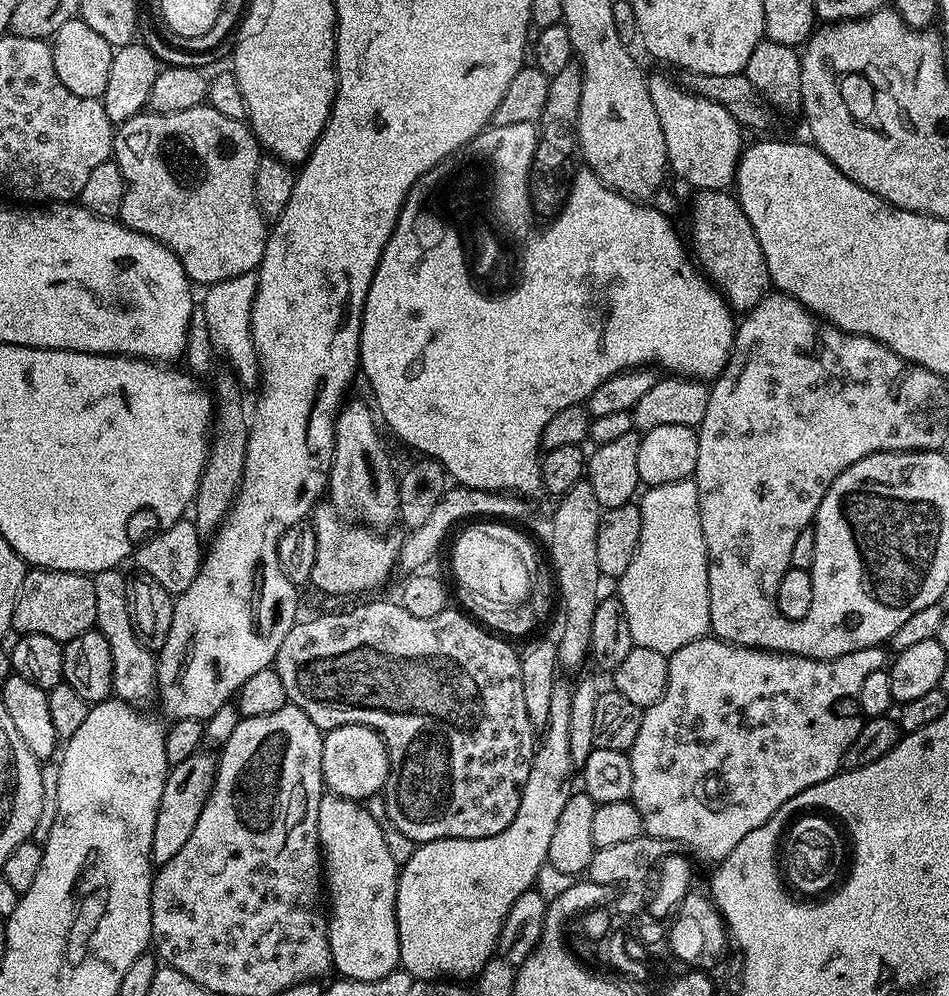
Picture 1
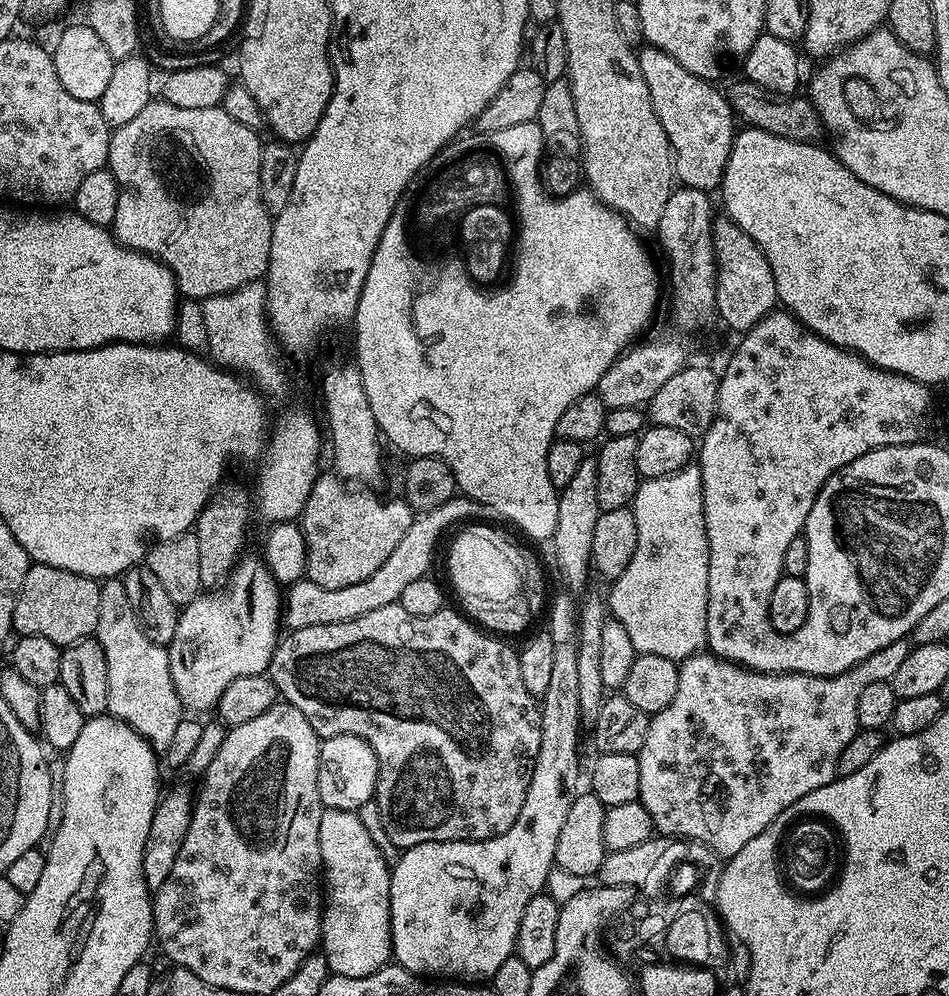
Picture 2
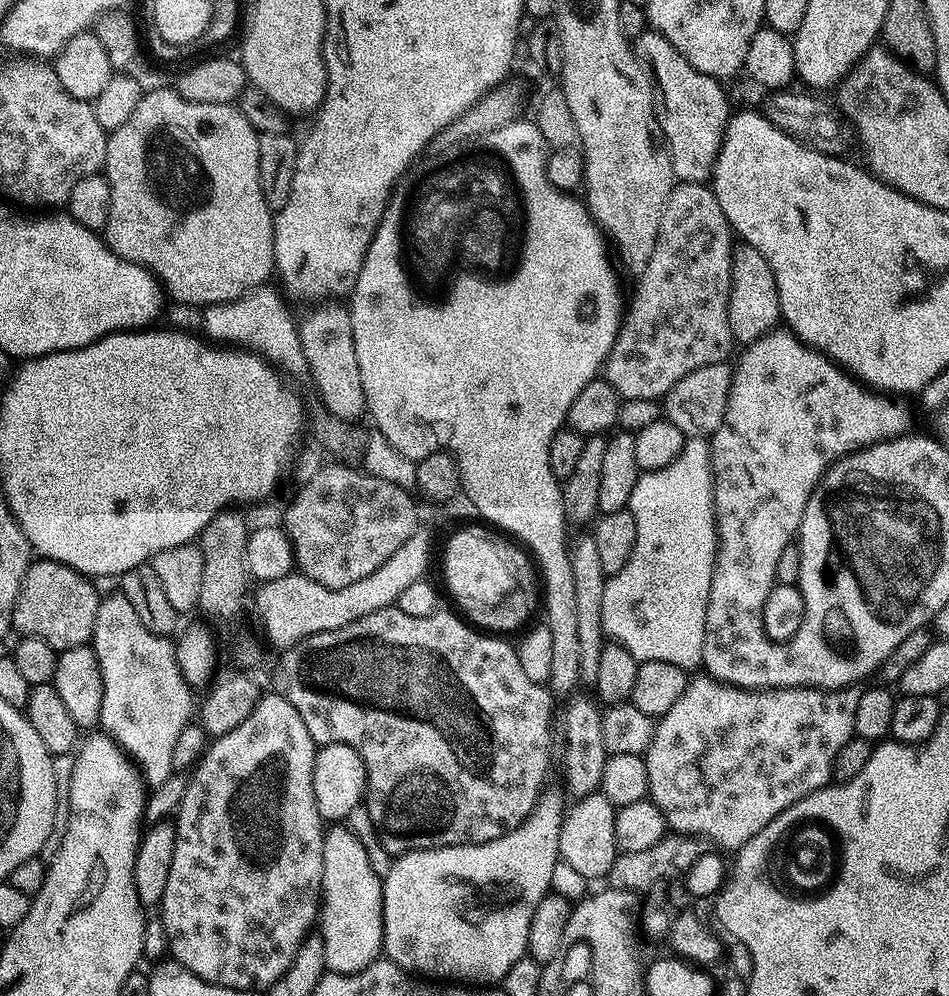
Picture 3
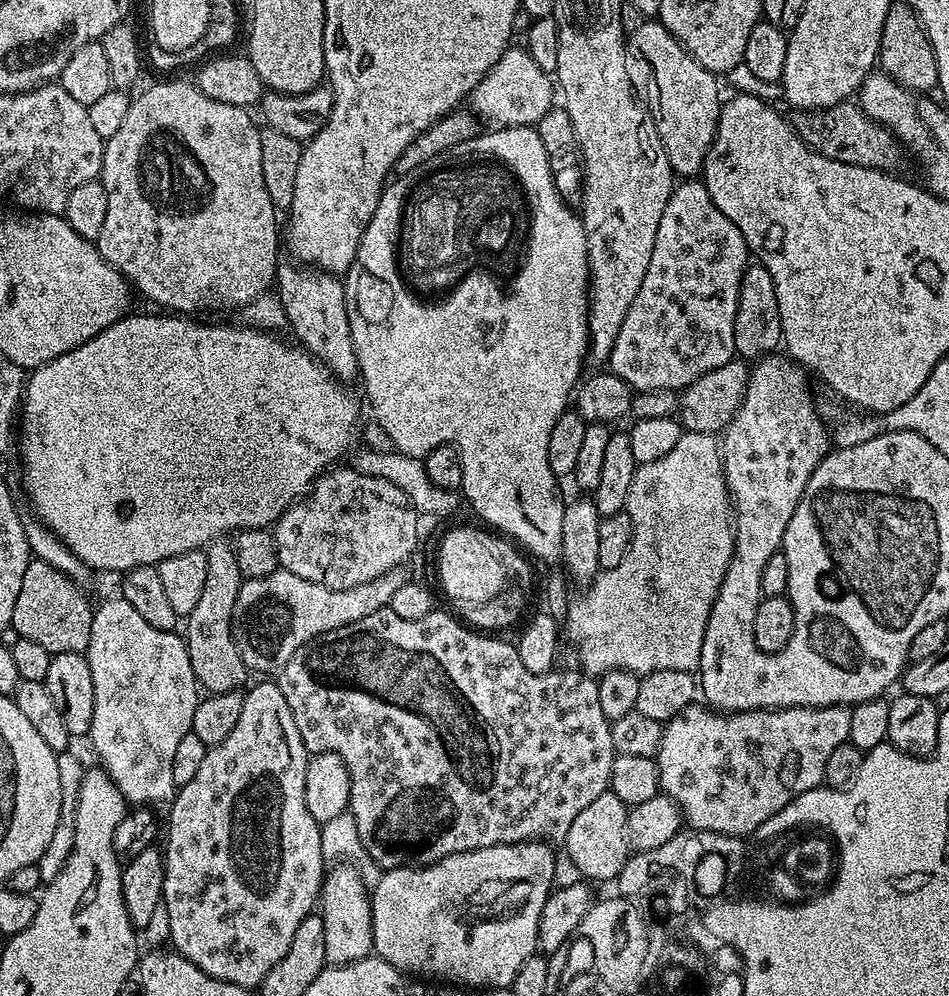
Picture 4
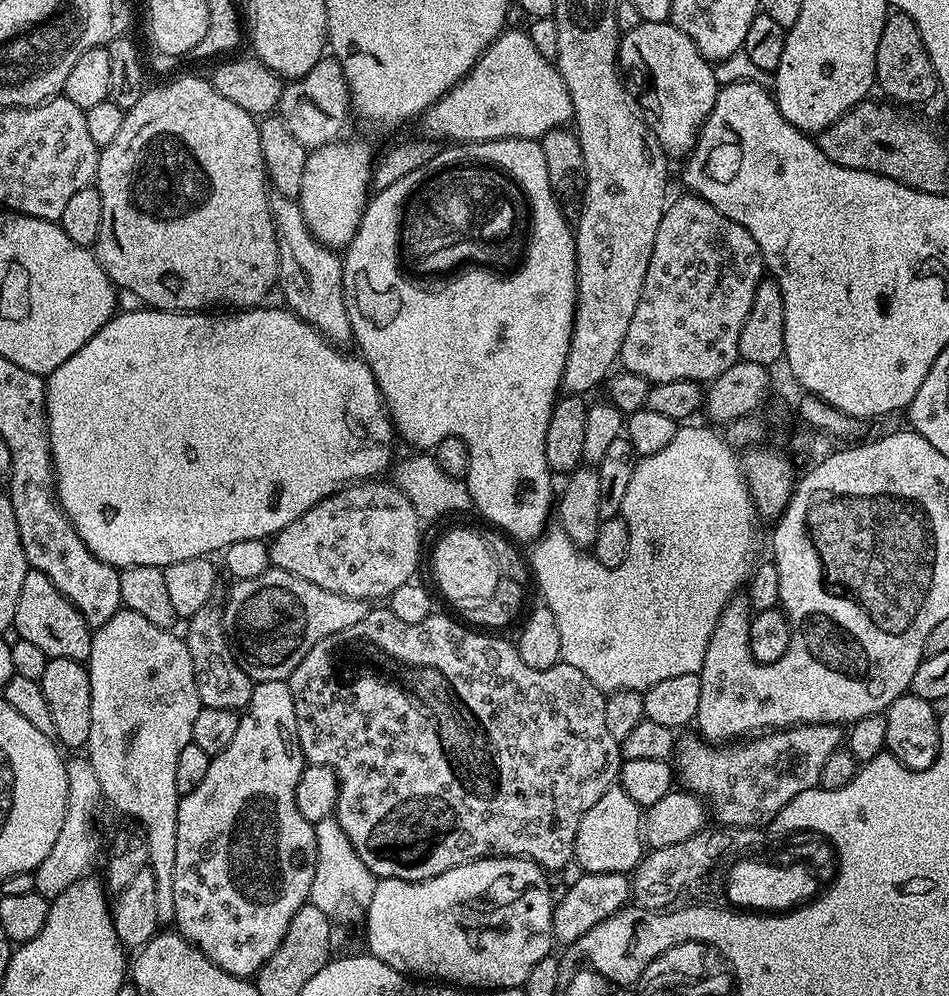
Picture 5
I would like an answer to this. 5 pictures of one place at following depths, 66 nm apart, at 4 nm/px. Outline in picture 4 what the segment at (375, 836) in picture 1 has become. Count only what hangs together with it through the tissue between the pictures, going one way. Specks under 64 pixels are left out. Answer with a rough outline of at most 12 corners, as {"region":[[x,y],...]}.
{"region":[[340,862],[318,901],[329,965],[373,955],[372,897]]}

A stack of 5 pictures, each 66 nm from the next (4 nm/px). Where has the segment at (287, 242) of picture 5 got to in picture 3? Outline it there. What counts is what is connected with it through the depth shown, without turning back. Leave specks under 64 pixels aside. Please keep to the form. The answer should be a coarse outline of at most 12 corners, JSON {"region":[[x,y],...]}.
{"region":[[316,302],[298,327],[315,395],[342,420],[366,412],[352,319]]}

